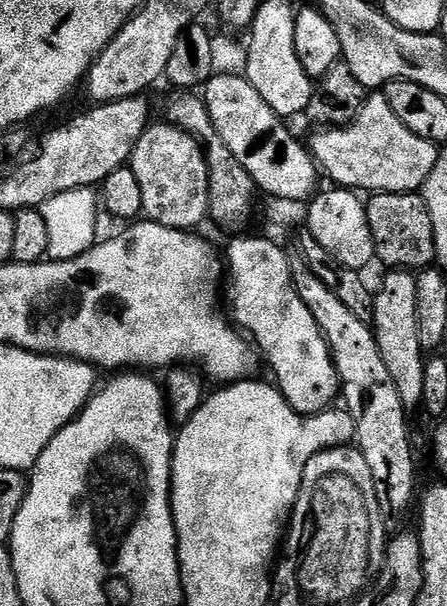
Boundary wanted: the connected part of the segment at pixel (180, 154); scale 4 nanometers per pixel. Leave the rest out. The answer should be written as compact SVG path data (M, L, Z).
M148 125L146 132L137 140L131 153L130 168L141 184L143 214L150 221L174 230L194 231L209 218L211 196L209 194L209 168L204 147L176 126Z

